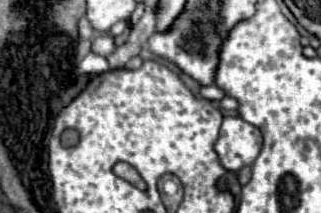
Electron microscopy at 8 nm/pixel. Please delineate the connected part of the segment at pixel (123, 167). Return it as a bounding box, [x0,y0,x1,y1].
[114,162,144,190]

